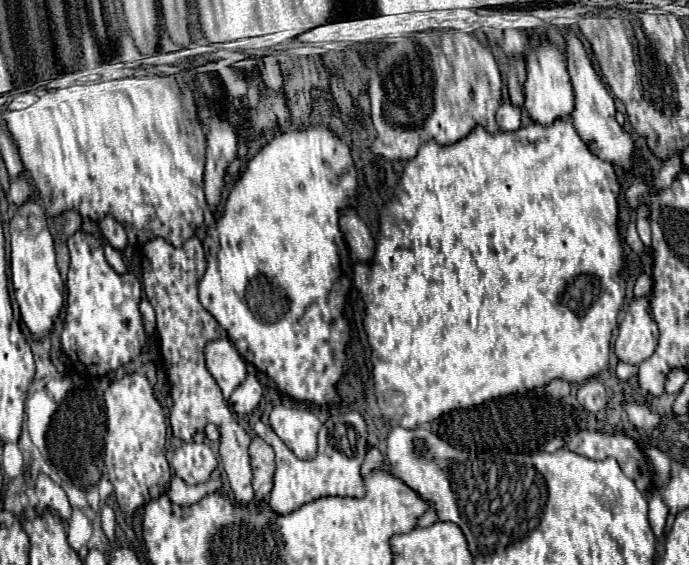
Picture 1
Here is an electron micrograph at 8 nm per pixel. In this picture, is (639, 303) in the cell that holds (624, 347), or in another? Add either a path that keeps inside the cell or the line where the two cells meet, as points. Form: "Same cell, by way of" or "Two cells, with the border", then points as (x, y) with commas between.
Same cell, by way of (633, 339)

